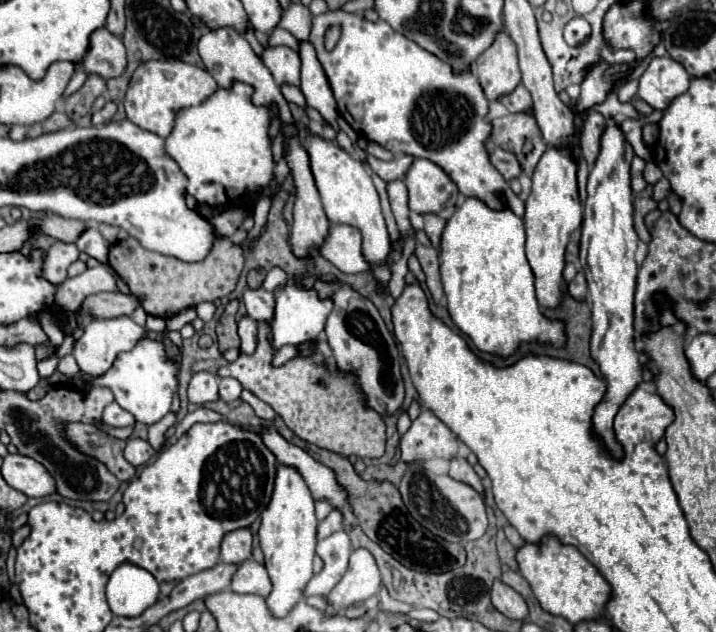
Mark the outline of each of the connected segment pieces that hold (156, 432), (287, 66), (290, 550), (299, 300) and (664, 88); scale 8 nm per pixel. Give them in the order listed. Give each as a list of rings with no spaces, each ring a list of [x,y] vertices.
[[[168,412],[162,420],[149,426],[147,440],[154,450],[158,450],[164,444],[165,433],[174,422],[176,422],[176,416],[172,412]]]
[[[268,46],[262,52],[262,62],[278,84],[300,84],[300,56],[296,50],[288,46]]]
[[[278,466],[272,498],[262,512],[260,524],[260,548],[264,552],[264,566],[272,580],[272,592],[266,598],[268,608],[276,616],[284,616],[302,598],[302,590],[312,578],[312,558],[316,550],[318,518],[314,514],[314,498],[302,478],[292,466]]]
[[[290,280],[286,288],[276,290],[274,296],[276,296],[276,318],[272,322],[272,344],[276,348],[318,338],[318,334],[324,330],[326,316],[332,312],[332,300],[316,298],[314,290],[302,290],[294,280]]]
[[[664,56],[664,58],[654,58],[640,76],[638,96],[654,110],[666,110],[676,96],[688,90],[688,86],[690,86],[690,76],[684,70],[684,66]]]

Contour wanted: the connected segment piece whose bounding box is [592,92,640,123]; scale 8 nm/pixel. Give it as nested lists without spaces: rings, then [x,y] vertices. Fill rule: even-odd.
[[[615,92],[608,95],[604,104],[597,104],[592,109],[600,112],[607,120],[615,120],[617,123],[640,116],[630,102],[620,102]]]

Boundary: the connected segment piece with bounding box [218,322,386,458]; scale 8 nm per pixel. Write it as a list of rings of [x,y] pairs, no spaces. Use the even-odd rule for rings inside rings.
[[[260,322],[256,352],[252,356],[240,354],[234,362],[220,368],[218,376],[220,378],[224,378],[224,376],[236,378],[242,384],[242,388],[250,390],[260,400],[264,400],[268,406],[272,406],[272,410],[286,422],[286,426],[302,440],[306,440],[318,448],[346,456],[346,458],[352,454],[358,458],[380,458],[384,454],[384,444],[386,444],[384,420],[380,418],[380,414],[376,414],[374,410],[368,410],[364,406],[364,394],[360,394],[360,386],[356,386],[356,378],[350,374],[344,374],[344,372],[330,372],[326,368],[324,356],[318,352],[312,358],[294,358],[294,360],[288,360],[280,368],[272,368],[270,360],[274,354],[272,354],[270,342],[268,342],[268,334],[270,334],[270,326],[266,322]]]

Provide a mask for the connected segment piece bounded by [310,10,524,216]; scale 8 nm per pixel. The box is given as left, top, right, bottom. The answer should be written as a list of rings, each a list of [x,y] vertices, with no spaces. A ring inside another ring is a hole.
[[[328,10],[320,16],[312,18],[312,32],[310,42],[316,48],[318,60],[330,80],[334,98],[338,102],[338,112],[344,116],[344,120],[358,132],[358,136],[380,144],[382,148],[390,150],[392,154],[408,154],[414,158],[426,158],[434,164],[438,164],[458,186],[458,190],[464,196],[474,196],[484,200],[490,208],[502,208],[498,194],[502,192],[508,198],[508,206],[522,216],[524,204],[522,200],[510,190],[508,182],[504,182],[502,174],[492,166],[486,140],[492,134],[492,124],[488,122],[488,98],[476,82],[476,76],[470,70],[454,72],[454,68],[436,58],[432,52],[420,48],[416,42],[408,40],[404,34],[392,30],[388,22],[376,20],[370,22],[360,14],[348,14],[342,10]],[[334,26],[342,26],[342,36],[334,50],[324,48],[324,32]]]

